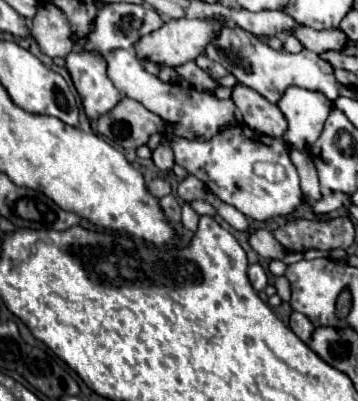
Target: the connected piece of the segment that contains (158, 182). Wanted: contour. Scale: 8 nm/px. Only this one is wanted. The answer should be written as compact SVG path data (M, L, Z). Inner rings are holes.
M155 178L149 186L149 192L155 196L155 198L161 198L161 196L167 196L169 192L171 192L171 186L169 186L169 182L167 180L163 180L163 178Z

